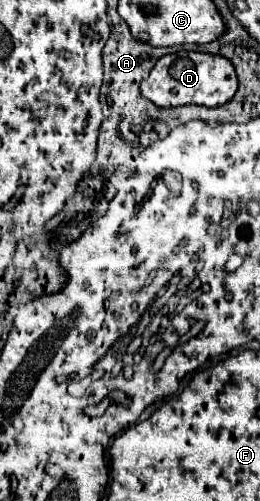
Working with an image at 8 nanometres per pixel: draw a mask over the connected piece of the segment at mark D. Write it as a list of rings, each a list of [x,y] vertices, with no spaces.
[[[178,51],[160,57],[154,69],[150,71],[148,79],[144,79],[140,85],[142,95],[158,107],[180,107],[188,103],[204,107],[220,107],[234,97],[236,87],[238,87],[236,71],[226,57],[198,51]]]

